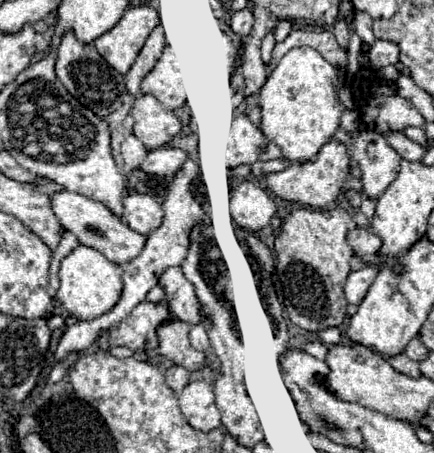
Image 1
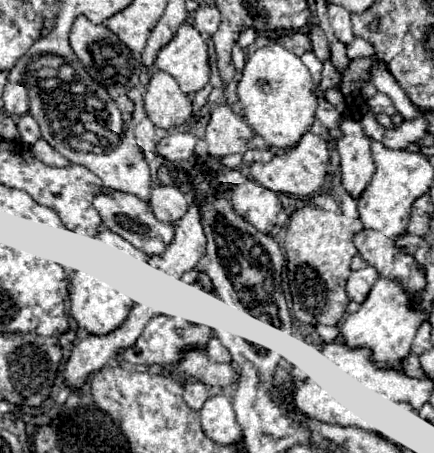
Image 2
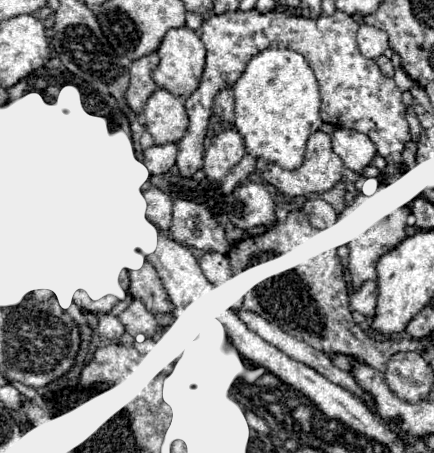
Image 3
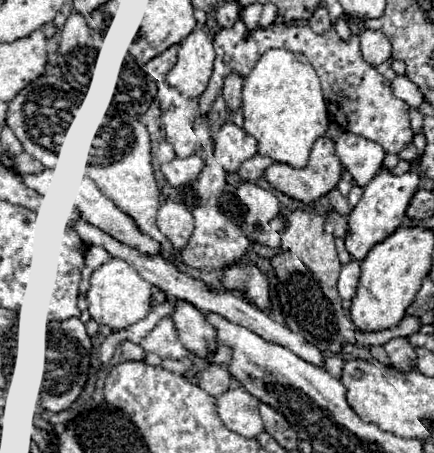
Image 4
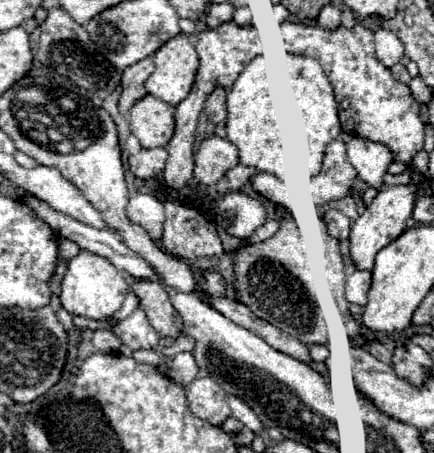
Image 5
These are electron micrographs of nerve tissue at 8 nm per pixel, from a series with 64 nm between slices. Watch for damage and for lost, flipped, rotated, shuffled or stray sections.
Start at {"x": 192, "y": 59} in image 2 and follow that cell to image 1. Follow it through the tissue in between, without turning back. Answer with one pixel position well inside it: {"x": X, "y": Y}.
{"x": 170, "y": 83}

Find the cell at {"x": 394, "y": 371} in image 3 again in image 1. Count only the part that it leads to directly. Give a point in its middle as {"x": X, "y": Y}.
{"x": 416, "y": 351}

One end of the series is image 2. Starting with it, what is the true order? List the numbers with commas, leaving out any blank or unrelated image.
2, 1, 4, 5, 3

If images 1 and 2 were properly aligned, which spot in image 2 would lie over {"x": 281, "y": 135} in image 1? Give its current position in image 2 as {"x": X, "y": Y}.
{"x": 263, "y": 127}

